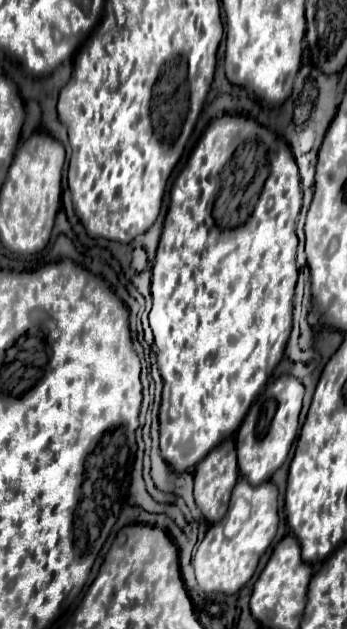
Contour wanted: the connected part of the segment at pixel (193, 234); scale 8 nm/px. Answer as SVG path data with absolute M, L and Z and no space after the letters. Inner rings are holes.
M222 116L218 120L214 120L208 130L204 132L204 136L200 138L198 146L194 148L194 152L190 154L184 170L180 172L180 176L176 178L174 186L172 186L172 206L168 210L166 216L166 224L164 224L164 236L162 236L162 246L156 254L156 262L154 262L154 270L152 270L152 298L154 298L154 306L150 310L150 328L154 334L154 344L158 348L158 366L160 366L160 374L164 378L164 392L162 392L162 406L160 406L160 452L162 458L166 460L166 464L176 472L192 472L210 450L214 450L216 446L220 446L224 440L228 440L230 436L234 436L240 428L240 424L244 422L252 402L258 398L258 394L266 388L268 380L274 374L274 368L278 366L278 362L284 356L286 350L286 342L290 338L290 330L292 330L292 298L294 298L294 286L298 280L298 266L296 266L296 246L298 246L298 238L296 238L296 218L300 214L302 208L302 192L300 192L300 176L298 176L298 166L296 160L292 158L292 152L288 150L288 146L284 142L280 142L280 148L272 160L272 170L270 170L270 210L254 210L252 218L240 226L240 230L216 230L216 226L208 228L208 226L194 226L192 218L194 218L194 206L196 200L202 198L202 182L204 180L214 180L220 170L226 166L226 162L230 162L230 158L234 156L236 148L240 142L246 140L272 140L272 131L258 127L244 116Z

